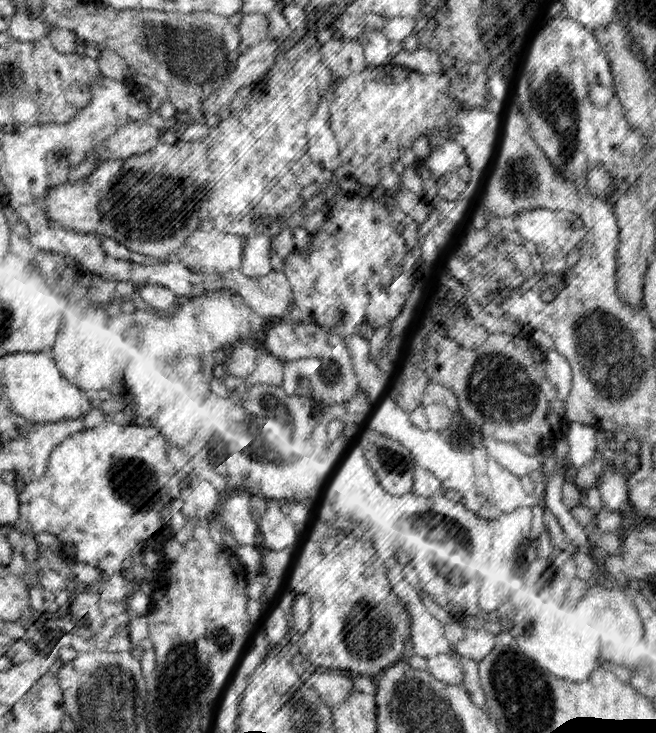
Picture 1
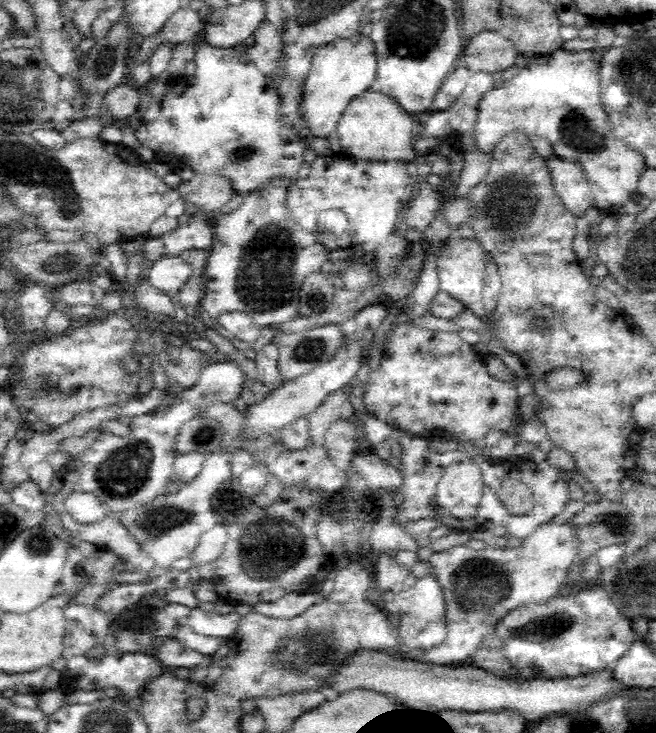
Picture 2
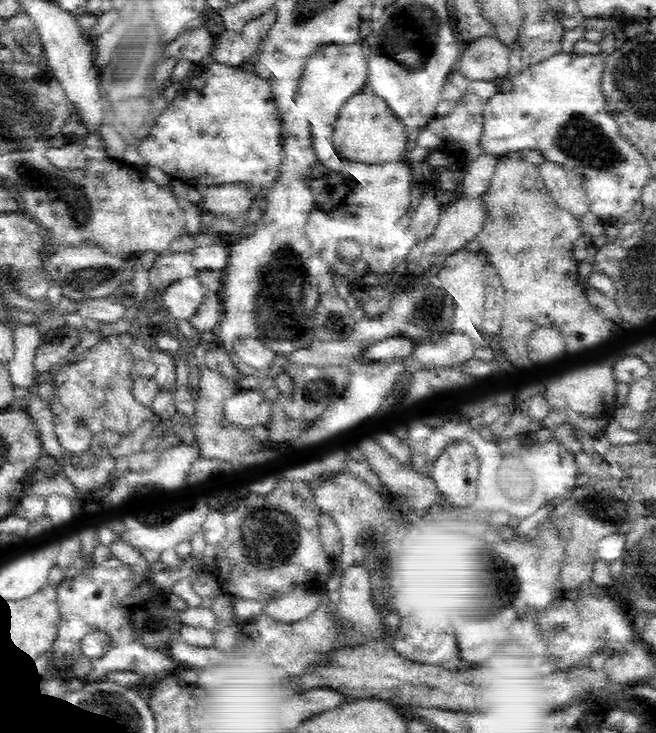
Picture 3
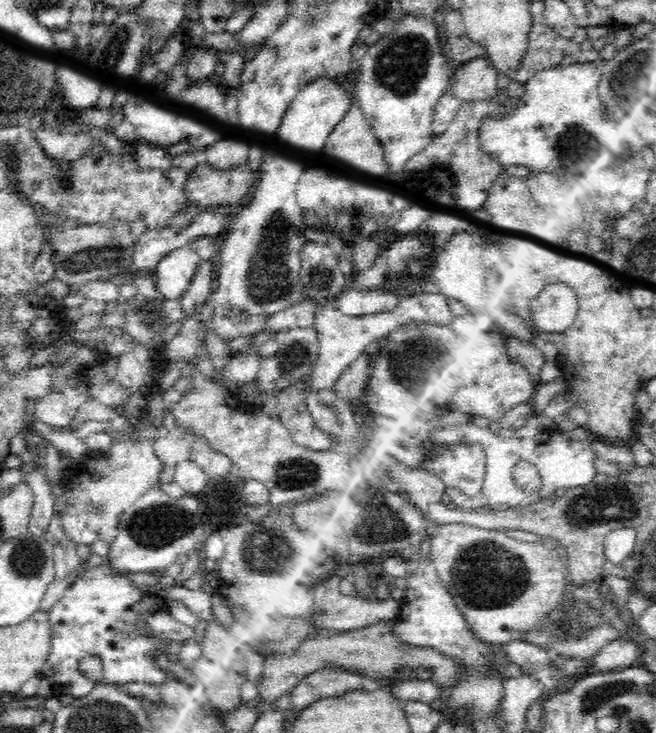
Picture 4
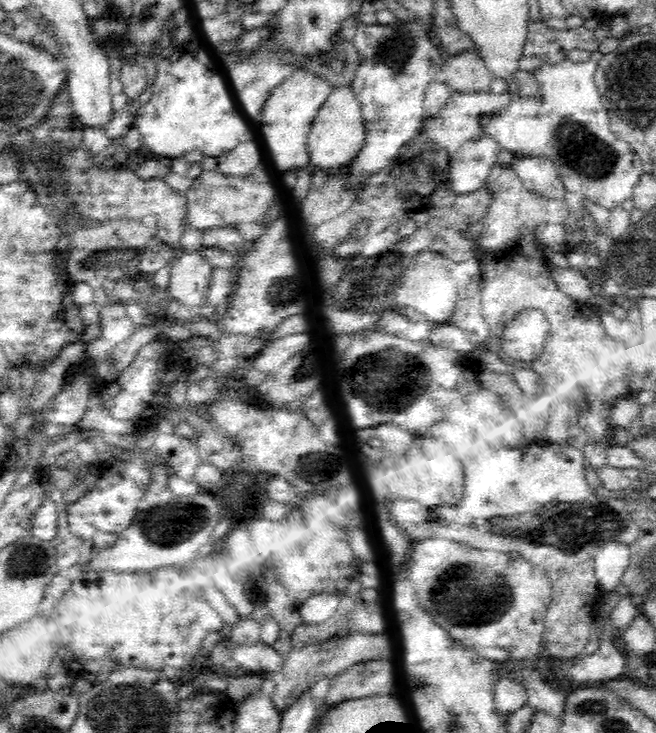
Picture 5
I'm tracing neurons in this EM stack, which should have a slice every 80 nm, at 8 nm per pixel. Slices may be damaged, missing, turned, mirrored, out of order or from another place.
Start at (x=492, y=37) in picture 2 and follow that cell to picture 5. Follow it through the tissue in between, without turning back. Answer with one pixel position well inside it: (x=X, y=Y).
(x=466, y=74)

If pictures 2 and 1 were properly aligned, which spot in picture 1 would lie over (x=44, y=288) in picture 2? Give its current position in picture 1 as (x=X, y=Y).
(x=268, y=641)

